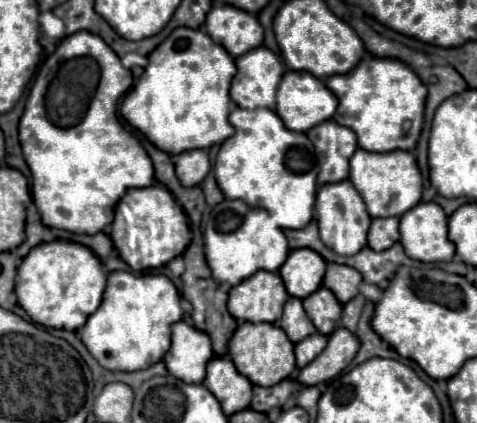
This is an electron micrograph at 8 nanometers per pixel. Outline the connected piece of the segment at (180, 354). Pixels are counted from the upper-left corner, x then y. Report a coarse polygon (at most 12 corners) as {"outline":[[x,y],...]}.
{"outline":[[185,321],[173,323],[169,373],[201,383],[213,359],[209,337]]}

